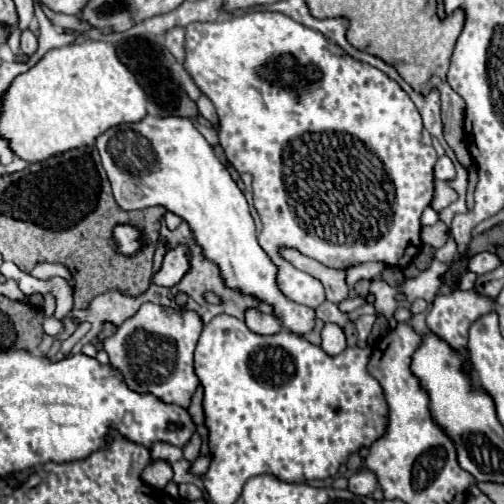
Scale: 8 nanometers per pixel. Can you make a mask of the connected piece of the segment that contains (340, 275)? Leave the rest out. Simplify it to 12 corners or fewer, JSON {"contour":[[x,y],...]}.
{"contour":[[295,249],[281,255],[325,287],[331,303],[347,299],[351,287],[343,269],[323,267]]}

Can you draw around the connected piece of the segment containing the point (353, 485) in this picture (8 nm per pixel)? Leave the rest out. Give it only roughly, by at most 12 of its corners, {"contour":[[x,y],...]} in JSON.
{"contour":[[359,471],[349,477],[355,495],[371,495],[377,487],[373,471]]}

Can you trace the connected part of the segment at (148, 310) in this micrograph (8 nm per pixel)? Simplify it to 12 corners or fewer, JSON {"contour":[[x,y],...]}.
{"contour":[[143,303],[103,347],[125,383],[189,407],[201,317]]}

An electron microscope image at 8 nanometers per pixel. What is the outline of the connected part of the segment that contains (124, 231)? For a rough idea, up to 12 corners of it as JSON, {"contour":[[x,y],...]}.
{"contour":[[131,225],[115,227],[115,241],[123,255],[141,249],[141,231]]}

